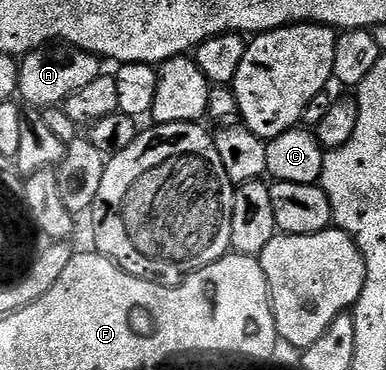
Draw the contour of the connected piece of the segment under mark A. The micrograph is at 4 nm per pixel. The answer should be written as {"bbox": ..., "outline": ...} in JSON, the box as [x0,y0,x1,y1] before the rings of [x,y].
{"bbox":[16,44,102,108],"outline":[[[67,44],[31,50],[29,54],[19,59],[18,65],[20,68],[16,85],[18,98],[28,108],[60,106],[67,98],[86,88],[86,84],[98,80],[102,73],[101,59],[95,54]]]}

